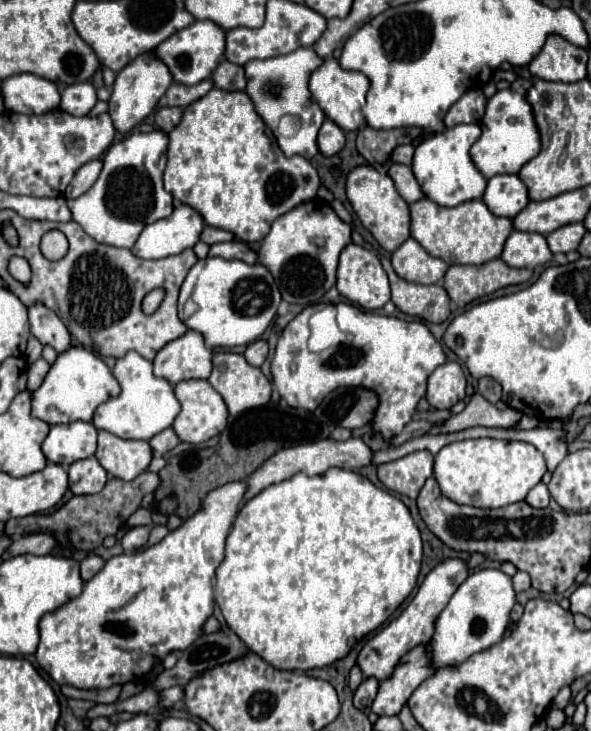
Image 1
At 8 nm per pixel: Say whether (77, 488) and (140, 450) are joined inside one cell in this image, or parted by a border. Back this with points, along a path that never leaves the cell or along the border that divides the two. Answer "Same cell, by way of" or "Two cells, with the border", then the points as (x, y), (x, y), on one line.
Two cells, with the border (94, 456), (96, 456), (96, 459), (98, 459), (98, 463), (102, 465), (104, 471), (106, 471), (106, 473), (109, 475), (109, 478)

